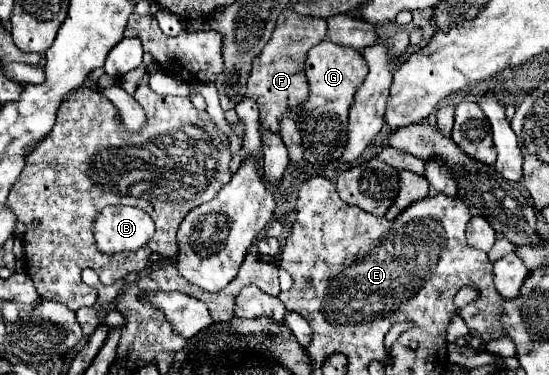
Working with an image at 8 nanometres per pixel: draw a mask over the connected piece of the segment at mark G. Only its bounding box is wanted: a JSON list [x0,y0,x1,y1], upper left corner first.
[302,40,368,166]

